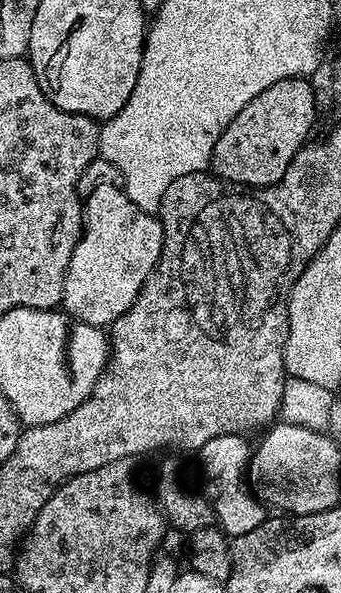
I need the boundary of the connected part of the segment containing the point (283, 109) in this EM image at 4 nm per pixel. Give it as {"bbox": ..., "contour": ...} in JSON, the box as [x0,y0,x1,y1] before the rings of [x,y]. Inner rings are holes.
{"bbox":[210,77,318,189],"contour":[[[293,77],[280,79],[280,83],[272,83],[268,91],[260,91],[260,95],[228,123],[224,135],[216,139],[210,160],[214,176],[237,185],[252,185],[256,189],[281,185],[294,156],[307,144],[309,137],[306,136],[318,113],[318,101],[310,84],[307,78]]]}

